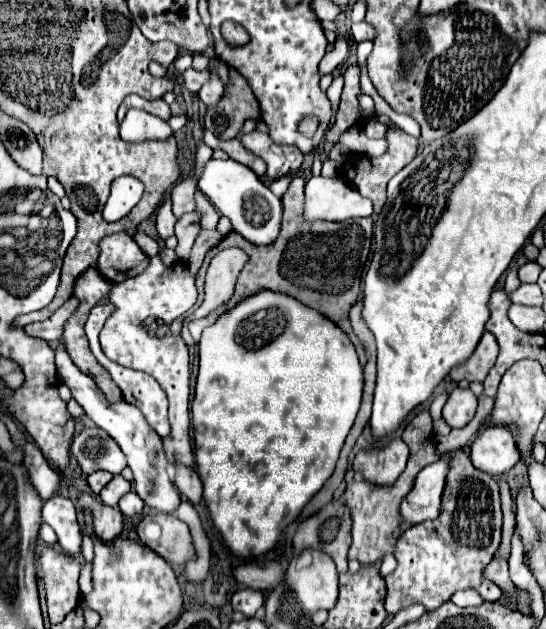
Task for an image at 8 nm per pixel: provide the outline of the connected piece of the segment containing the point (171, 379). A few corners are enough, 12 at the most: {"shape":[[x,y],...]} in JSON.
{"shape":[[185,262],[113,284],[99,340],[105,356],[153,376],[169,398],[171,464],[193,466],[189,350],[149,336],[197,302]]}

